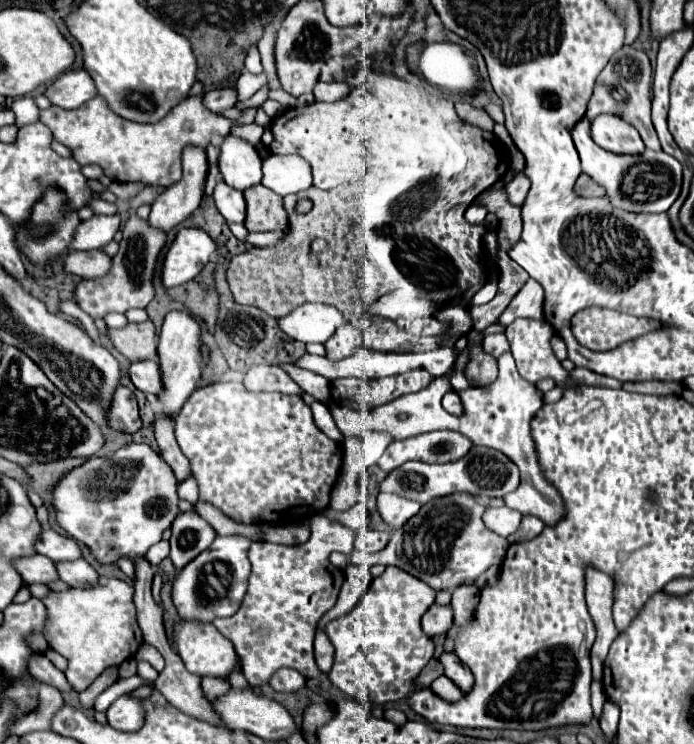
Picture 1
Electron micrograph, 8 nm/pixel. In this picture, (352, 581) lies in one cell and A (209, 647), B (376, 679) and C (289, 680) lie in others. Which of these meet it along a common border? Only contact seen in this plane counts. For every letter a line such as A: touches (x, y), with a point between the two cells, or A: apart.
A: apart
B: touches (352, 608)
C: apart

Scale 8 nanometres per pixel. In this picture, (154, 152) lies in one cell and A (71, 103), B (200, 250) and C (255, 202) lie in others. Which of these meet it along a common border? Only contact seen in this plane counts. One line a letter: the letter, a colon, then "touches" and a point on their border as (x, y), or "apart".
A: touches (72, 109)
B: apart
C: apart

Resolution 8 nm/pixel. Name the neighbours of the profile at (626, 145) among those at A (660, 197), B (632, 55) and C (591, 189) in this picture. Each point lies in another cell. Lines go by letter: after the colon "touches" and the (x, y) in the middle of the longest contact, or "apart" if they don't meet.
A: touches (606, 149)
B: touches (624, 121)
C: apart

